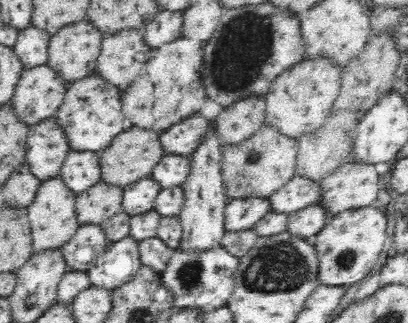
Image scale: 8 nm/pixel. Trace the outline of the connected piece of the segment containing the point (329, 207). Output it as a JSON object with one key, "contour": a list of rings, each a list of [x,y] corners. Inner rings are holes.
{"contour":[[[348,163],[318,182],[320,207],[328,218],[349,210],[370,207],[378,198],[378,173],[374,165]]]}

